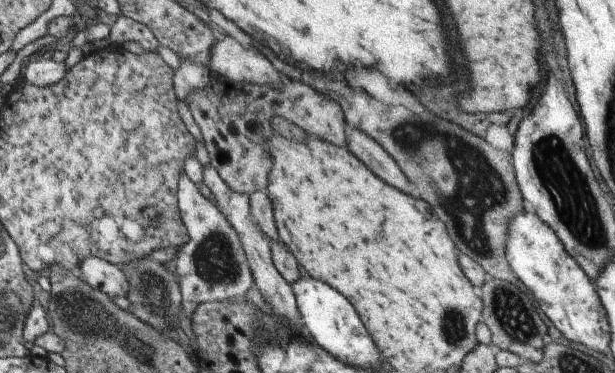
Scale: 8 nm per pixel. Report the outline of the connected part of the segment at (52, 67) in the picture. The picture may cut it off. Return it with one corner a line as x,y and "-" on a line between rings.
52,59
27,61
22,72
22,80
38,88
49,87
61,81
68,73
65,63

